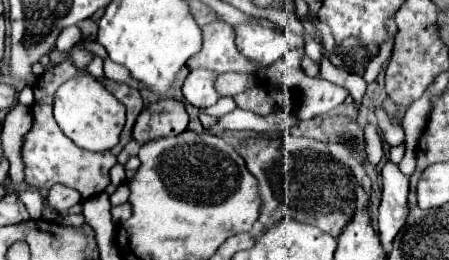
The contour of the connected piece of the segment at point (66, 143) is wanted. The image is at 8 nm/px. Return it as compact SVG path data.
M66 60L58 66L54 66L52 70L46 70L36 80L36 84L34 84L34 104L32 104L32 106L36 106L36 122L24 138L22 156L24 156L24 164L26 164L28 186L36 186L42 192L46 192L54 184L64 184L64 186L76 188L82 194L82 198L90 198L90 196L96 196L96 194L104 192L104 188L110 184L108 172L116 164L116 156L120 154L124 144L132 140L132 126L134 126L138 114L142 112L142 97L136 88L130 88L128 84L114 82L114 80L108 80L108 78L98 78L100 84L110 86L110 92L126 105L126 126L124 126L124 138L110 152L88 152L88 150L78 148L70 138L66 138L62 134L62 130L58 128L58 124L54 122L54 116L52 116L52 96L54 96L54 92L60 88L60 84L64 84L70 78L78 78L78 76L80 76L80 70L70 60Z

